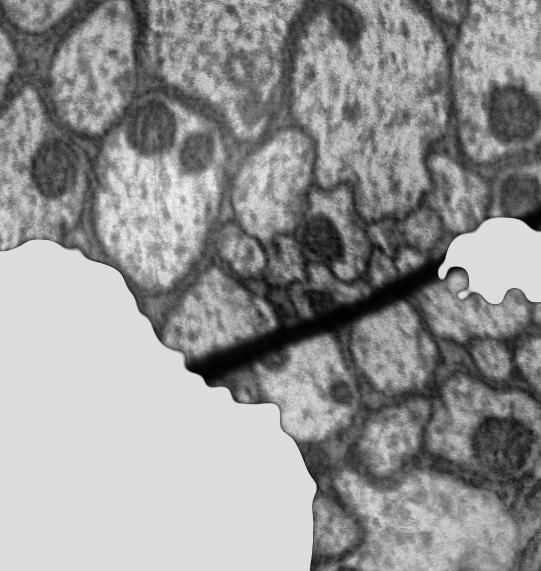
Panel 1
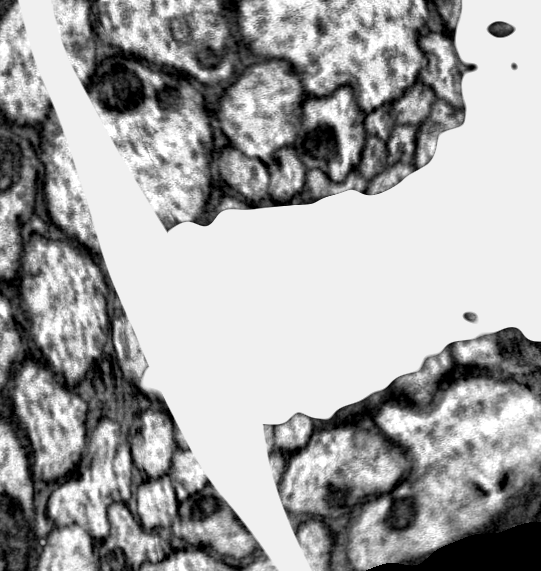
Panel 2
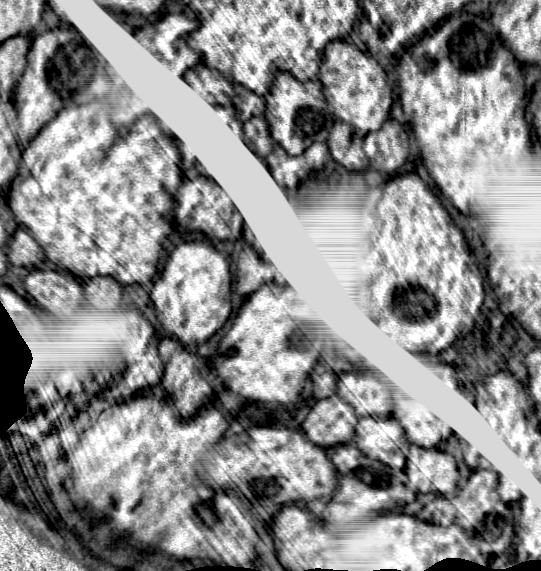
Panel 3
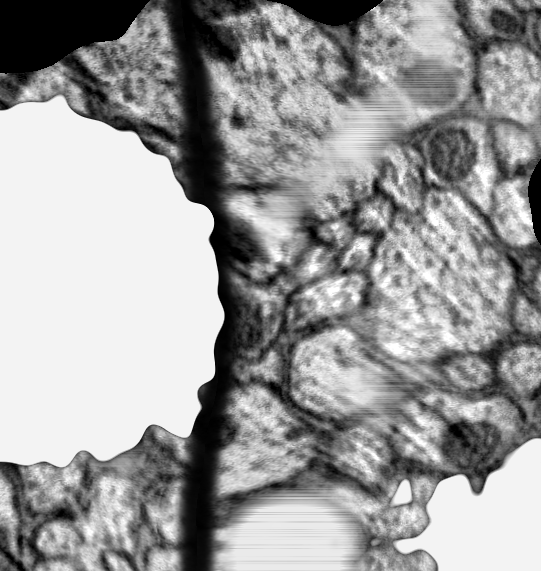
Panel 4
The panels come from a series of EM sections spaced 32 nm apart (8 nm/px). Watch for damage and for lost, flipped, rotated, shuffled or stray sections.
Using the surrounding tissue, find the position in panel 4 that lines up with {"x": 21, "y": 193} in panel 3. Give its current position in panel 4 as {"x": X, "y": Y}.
{"x": 499, "y": 258}

